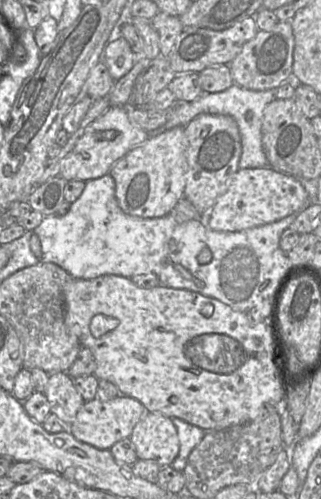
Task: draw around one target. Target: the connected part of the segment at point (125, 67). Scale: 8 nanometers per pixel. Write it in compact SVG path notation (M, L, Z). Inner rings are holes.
M123 37L107 43L101 55L101 62L105 64L111 77L118 81L125 76L136 62L136 54Z

